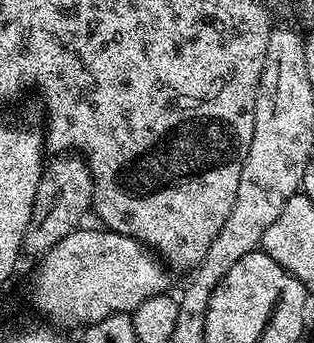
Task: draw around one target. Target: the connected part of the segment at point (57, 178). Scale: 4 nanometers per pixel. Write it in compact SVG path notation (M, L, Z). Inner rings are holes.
M64 154L59 158L54 159L52 164L47 163L42 169L42 181L40 186L36 186L36 198L32 206L32 216L28 222L28 230L22 239L23 253L28 257L41 257L43 252L46 252L52 246L56 246L56 242L60 242L64 238L68 238L68 234L77 232L82 220L92 208L92 199L94 196L94 179L90 177L90 168L86 161L74 154Z

